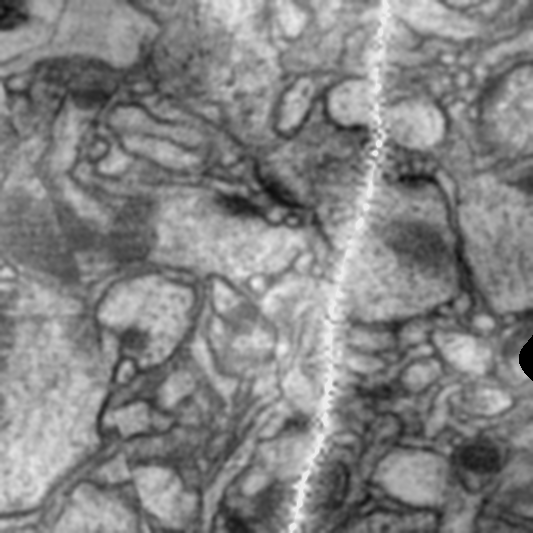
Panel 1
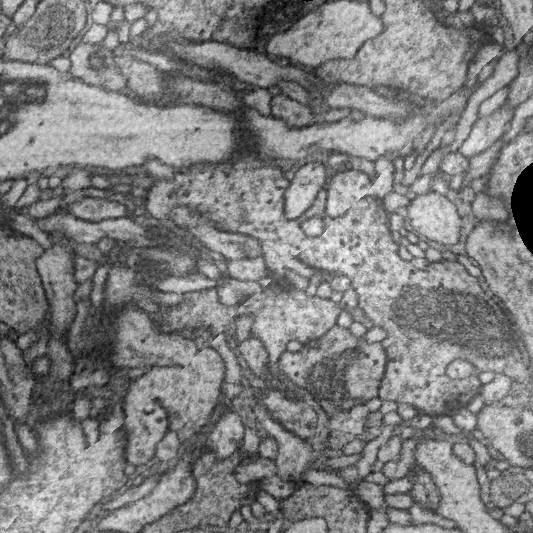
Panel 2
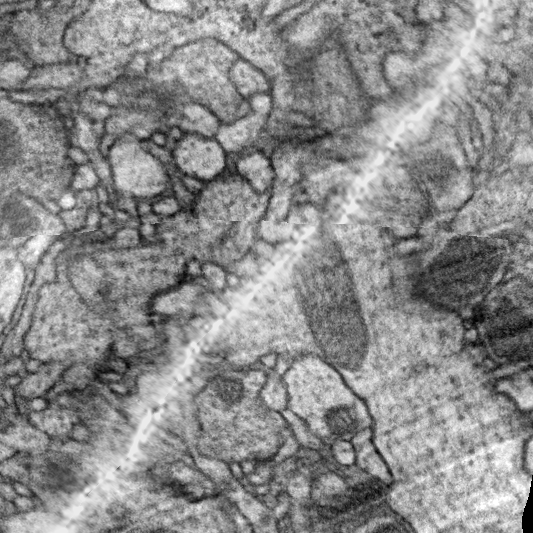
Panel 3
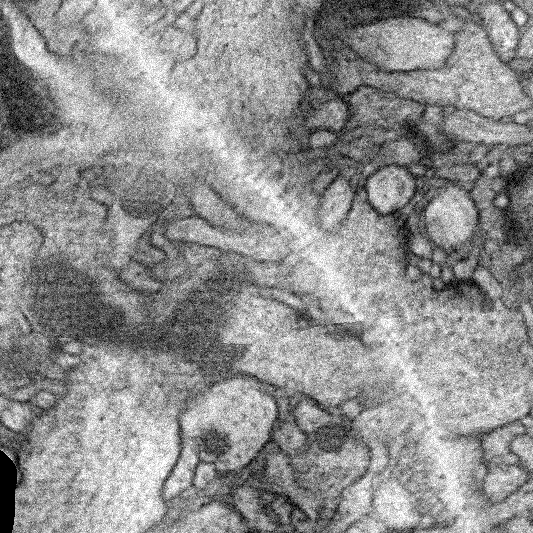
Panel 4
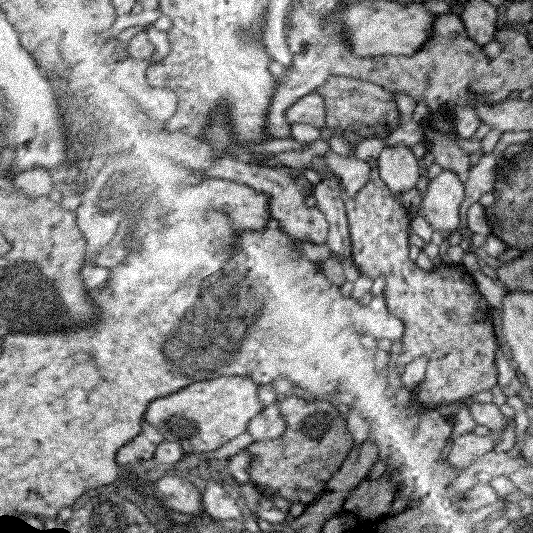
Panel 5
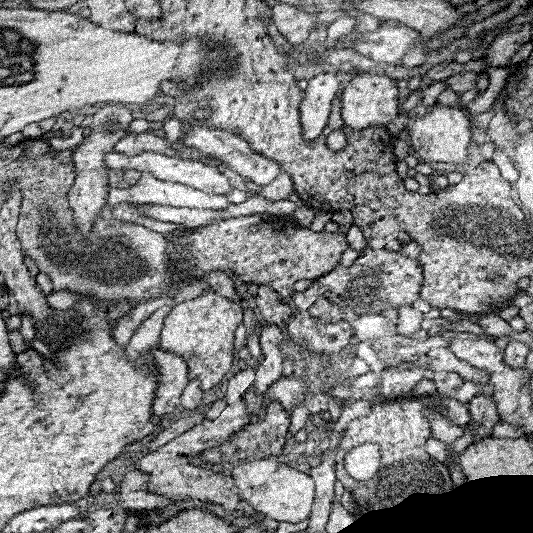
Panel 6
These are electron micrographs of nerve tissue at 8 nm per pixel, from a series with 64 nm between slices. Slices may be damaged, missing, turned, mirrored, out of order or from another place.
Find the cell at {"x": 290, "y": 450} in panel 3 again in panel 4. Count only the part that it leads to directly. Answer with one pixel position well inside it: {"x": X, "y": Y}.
{"x": 279, "y": 471}

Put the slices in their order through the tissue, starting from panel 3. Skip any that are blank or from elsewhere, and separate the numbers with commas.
3, 5, 4, 1, 6, 2

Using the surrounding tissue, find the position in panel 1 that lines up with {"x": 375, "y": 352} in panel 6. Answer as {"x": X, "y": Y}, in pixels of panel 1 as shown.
{"x": 289, "y": 381}

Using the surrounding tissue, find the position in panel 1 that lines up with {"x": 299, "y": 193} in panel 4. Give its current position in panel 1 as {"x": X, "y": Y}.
{"x": 251, "y": 98}

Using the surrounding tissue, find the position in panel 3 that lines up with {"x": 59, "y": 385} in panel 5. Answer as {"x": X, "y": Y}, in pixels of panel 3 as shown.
{"x": 436, "y": 406}

